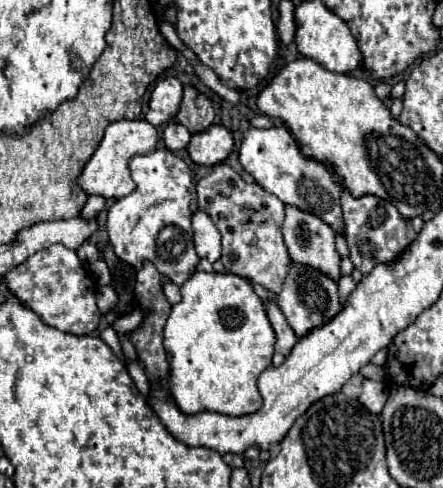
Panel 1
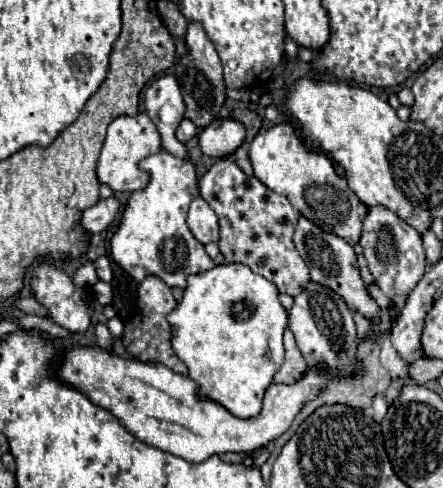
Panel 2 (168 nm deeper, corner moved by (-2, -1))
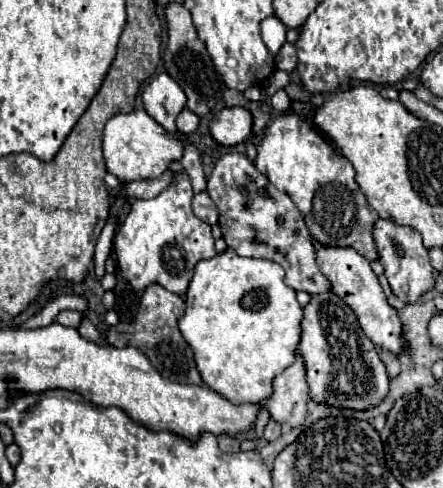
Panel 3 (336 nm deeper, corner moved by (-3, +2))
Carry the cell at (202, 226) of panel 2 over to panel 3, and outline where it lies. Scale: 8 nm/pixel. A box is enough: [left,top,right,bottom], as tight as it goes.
[192,191,218,225]

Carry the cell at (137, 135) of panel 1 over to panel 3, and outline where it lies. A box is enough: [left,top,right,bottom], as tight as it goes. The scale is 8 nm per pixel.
[102,111,182,183]

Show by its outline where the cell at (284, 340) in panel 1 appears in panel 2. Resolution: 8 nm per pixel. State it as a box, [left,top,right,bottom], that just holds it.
[275,328,307,384]

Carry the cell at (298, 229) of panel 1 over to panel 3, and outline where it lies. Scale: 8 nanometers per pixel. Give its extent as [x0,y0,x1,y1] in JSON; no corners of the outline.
[314,241,404,355]

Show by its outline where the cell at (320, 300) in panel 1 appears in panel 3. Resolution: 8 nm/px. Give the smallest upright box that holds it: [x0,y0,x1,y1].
[300,291,388,409]

